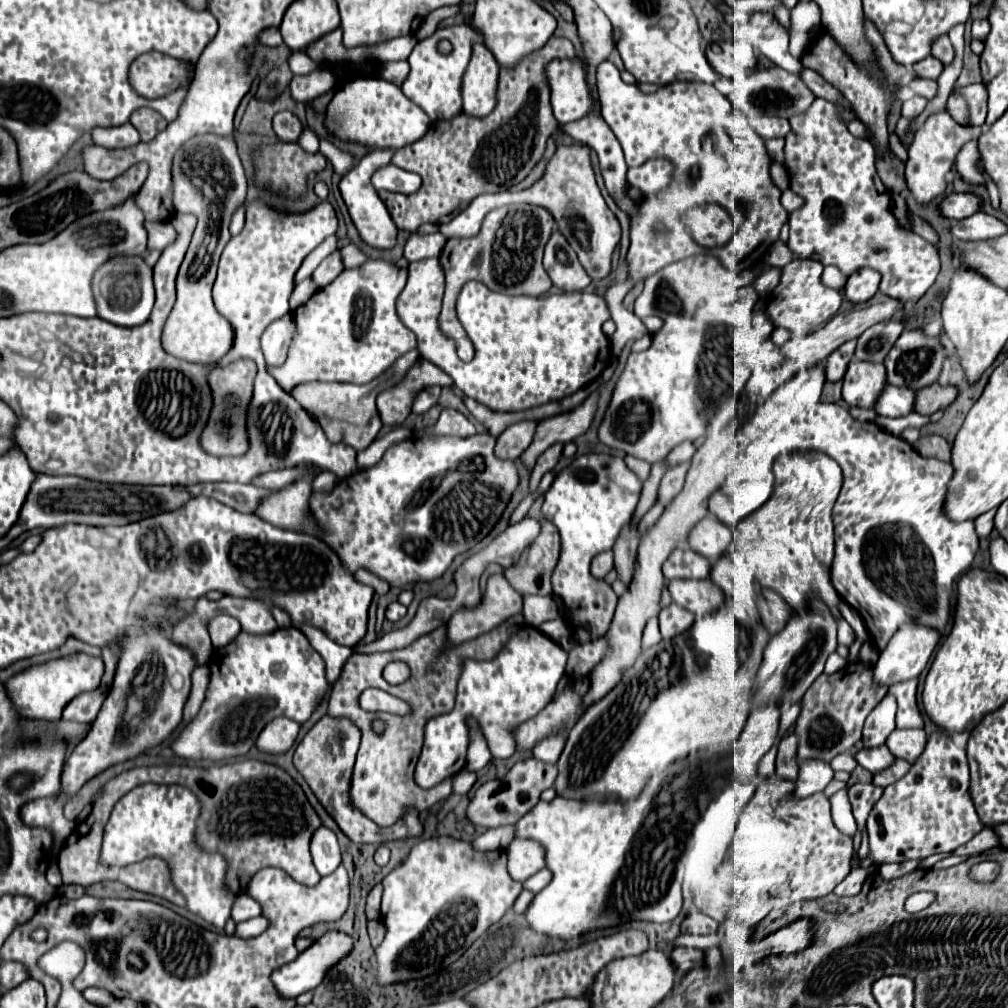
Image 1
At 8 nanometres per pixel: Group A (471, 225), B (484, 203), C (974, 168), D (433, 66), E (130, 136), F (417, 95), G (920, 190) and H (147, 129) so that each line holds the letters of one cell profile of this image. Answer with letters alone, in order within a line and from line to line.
A B
C
D F
E
G
H

